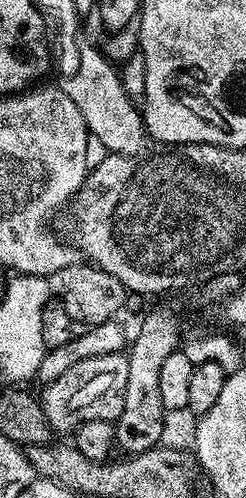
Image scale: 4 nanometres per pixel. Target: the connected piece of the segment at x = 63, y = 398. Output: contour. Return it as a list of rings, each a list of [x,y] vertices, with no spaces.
[[[123,352],[101,354],[97,358],[85,358],[61,378],[47,384],[41,392],[41,403],[49,426],[56,432],[74,433],[85,422],[94,420],[116,421],[125,406],[125,382],[129,379],[129,362]]]

